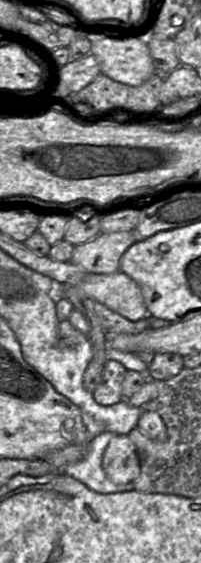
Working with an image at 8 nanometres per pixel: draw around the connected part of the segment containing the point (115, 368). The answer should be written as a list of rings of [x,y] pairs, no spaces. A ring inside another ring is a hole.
[[[106,361],[102,380],[92,393],[99,405],[110,406],[123,400],[121,386],[126,371],[127,369],[118,361]]]

